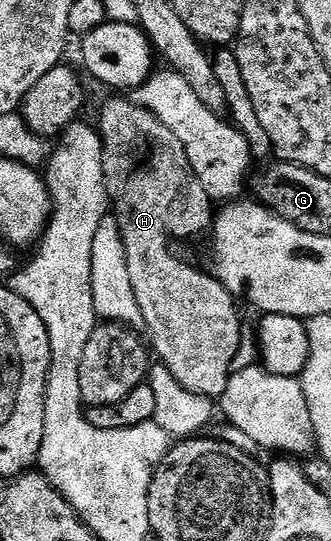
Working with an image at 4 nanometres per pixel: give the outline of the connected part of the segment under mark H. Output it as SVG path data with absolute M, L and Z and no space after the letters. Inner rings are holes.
M120 95L113 97L116 98L101 107L98 122L104 144L105 181L108 200L114 210L116 224L120 226L126 267L130 271L130 287L134 287L134 299L138 303L143 328L148 328L151 352L160 356L157 357L159 364L167 367L170 375L174 375L186 391L219 399L228 389L228 381L237 364L236 356L240 353L238 301L211 272L195 269L172 250L172 237L196 237L211 230L214 202L190 167L190 159L186 159L186 151L178 135L174 135L174 131L170 131L170 127L166 127L149 109L137 105L135 100L123 101Z

